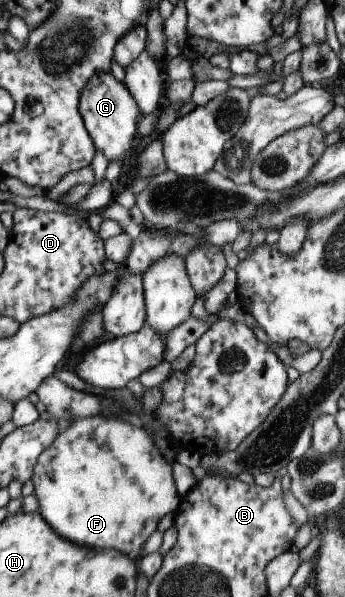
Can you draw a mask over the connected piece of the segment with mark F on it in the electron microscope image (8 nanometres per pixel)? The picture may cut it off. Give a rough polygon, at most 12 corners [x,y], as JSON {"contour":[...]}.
{"contour":[[69,422],[30,481],[52,531],[129,558],[181,497],[151,432]]}

